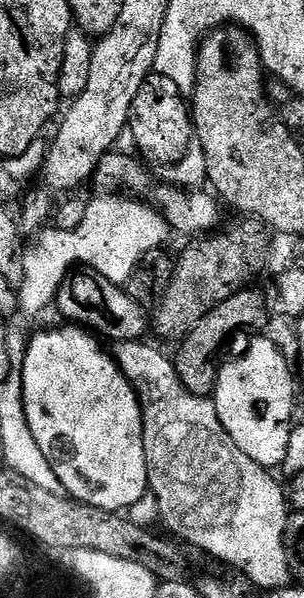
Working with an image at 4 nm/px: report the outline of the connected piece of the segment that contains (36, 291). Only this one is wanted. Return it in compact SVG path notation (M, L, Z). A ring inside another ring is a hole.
M99 194L88 203L85 222L77 230L52 227L31 249L22 253L23 282L17 300L31 312L43 312L56 303L59 288L76 266L99 272L109 282L130 285L140 262L155 248L168 242L169 225L163 213L150 203L127 194ZM75 264L75 265L74 265ZM23 291L23 292L22 292Z

